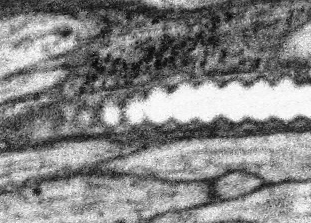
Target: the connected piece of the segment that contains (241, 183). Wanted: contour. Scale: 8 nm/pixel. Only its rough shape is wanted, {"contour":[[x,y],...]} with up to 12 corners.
{"contour":[[231,171],[214,179],[215,202],[255,193],[262,178]]}

